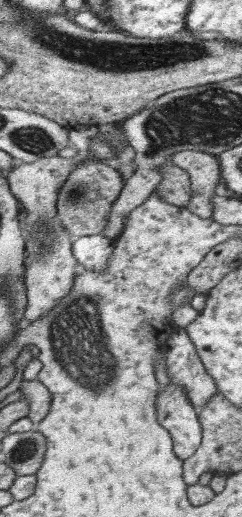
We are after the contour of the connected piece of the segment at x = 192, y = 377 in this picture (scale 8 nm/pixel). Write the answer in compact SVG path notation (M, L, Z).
M176 326L166 346L166 373L173 384L183 386L197 414L214 397L216 384L200 360L185 327Z

